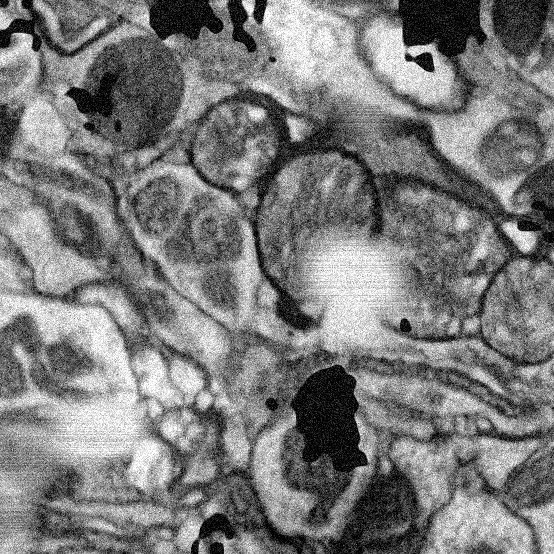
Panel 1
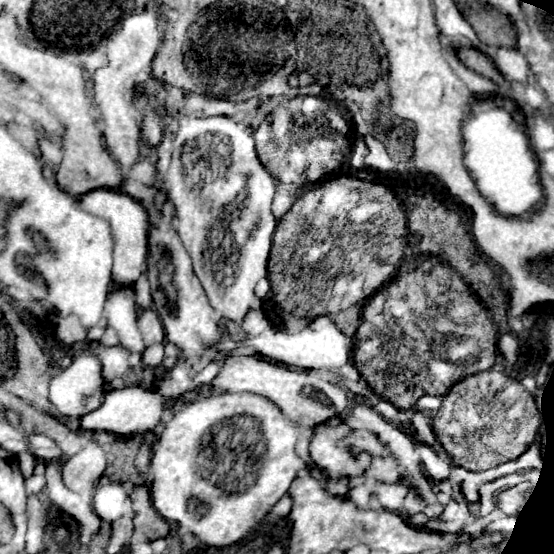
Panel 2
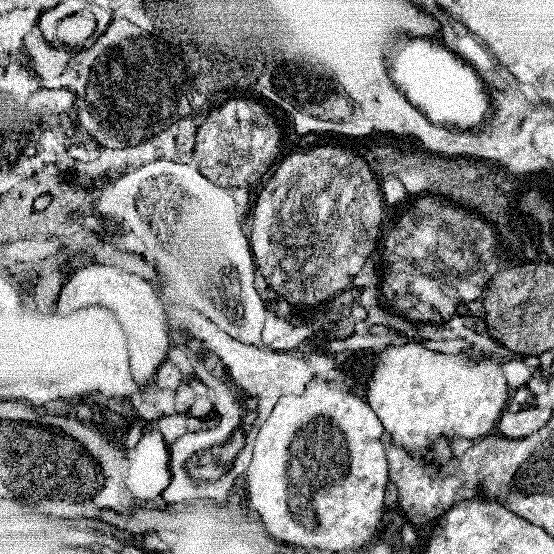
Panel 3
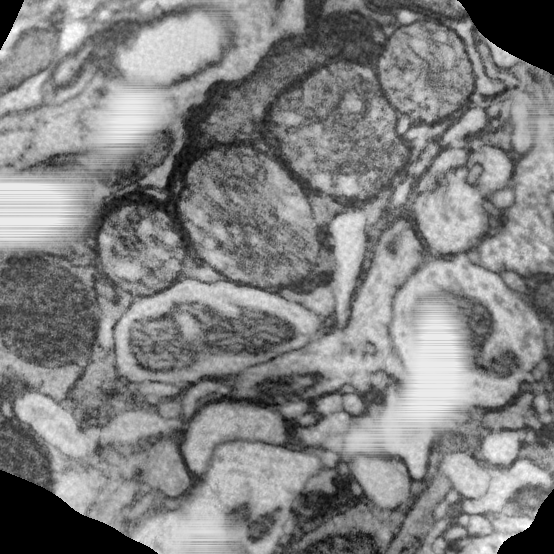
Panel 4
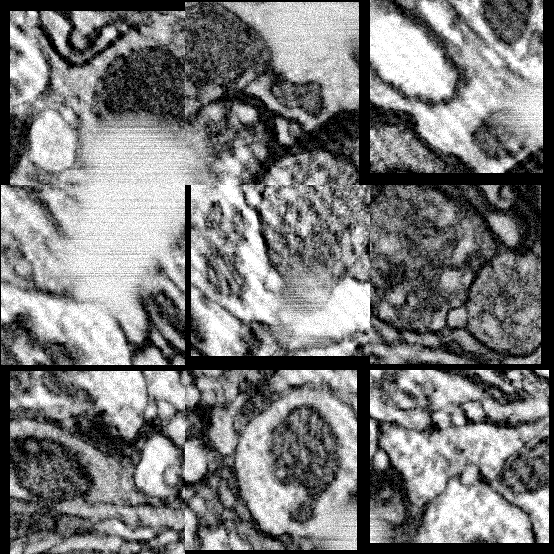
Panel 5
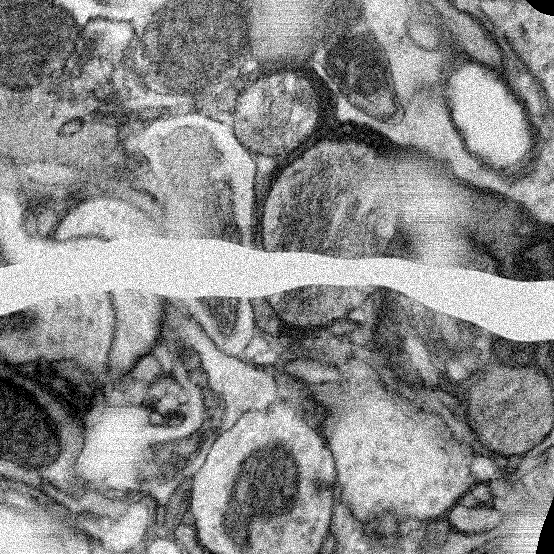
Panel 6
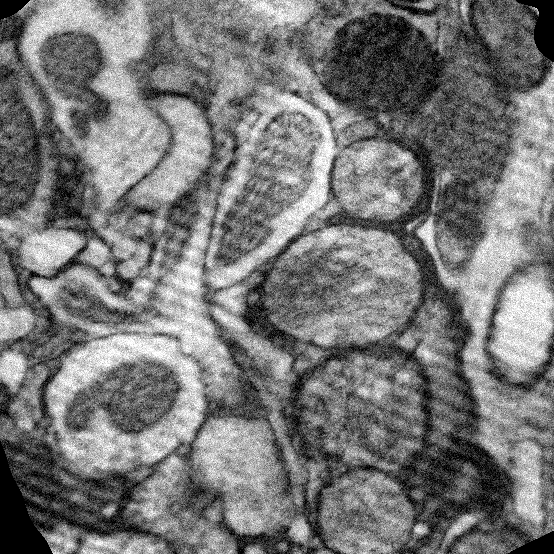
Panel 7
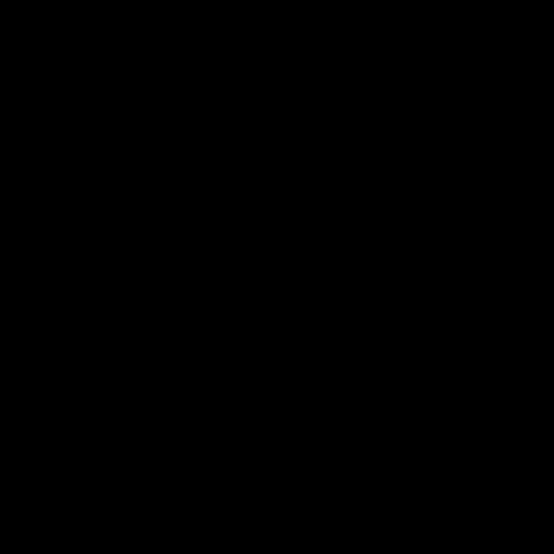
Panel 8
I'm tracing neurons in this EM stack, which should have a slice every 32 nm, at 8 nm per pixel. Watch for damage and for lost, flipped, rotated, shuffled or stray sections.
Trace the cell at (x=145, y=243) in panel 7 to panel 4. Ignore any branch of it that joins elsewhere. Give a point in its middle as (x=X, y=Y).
(x=327, y=404)

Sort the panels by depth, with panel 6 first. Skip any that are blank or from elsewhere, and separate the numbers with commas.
6, 3, 7, 4, 2, 5, 1

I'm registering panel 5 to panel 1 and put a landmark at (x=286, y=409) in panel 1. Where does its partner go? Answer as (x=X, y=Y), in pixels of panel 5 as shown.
(x=273, y=404)

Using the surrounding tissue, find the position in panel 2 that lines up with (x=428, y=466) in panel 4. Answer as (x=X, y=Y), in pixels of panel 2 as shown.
(x=91, y=432)

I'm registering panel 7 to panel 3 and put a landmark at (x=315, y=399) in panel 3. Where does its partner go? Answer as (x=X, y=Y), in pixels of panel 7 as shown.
(x=186, y=367)

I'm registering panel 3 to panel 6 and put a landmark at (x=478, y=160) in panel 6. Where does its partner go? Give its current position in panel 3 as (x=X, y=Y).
(x=443, y=128)

